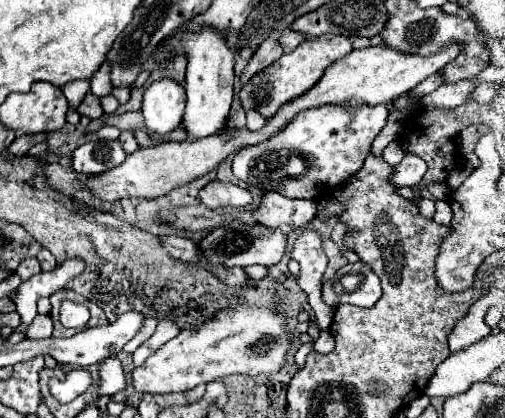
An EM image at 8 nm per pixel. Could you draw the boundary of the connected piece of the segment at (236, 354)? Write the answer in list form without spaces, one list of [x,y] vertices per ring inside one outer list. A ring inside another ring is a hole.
[[[237,306],[235,310],[217,314],[197,330],[181,330],[163,344],[143,366],[133,370],[133,388],[141,394],[169,394],[221,380],[227,374],[255,376],[255,372],[277,372],[285,364],[289,338],[291,330],[285,326],[281,314],[257,306]]]

